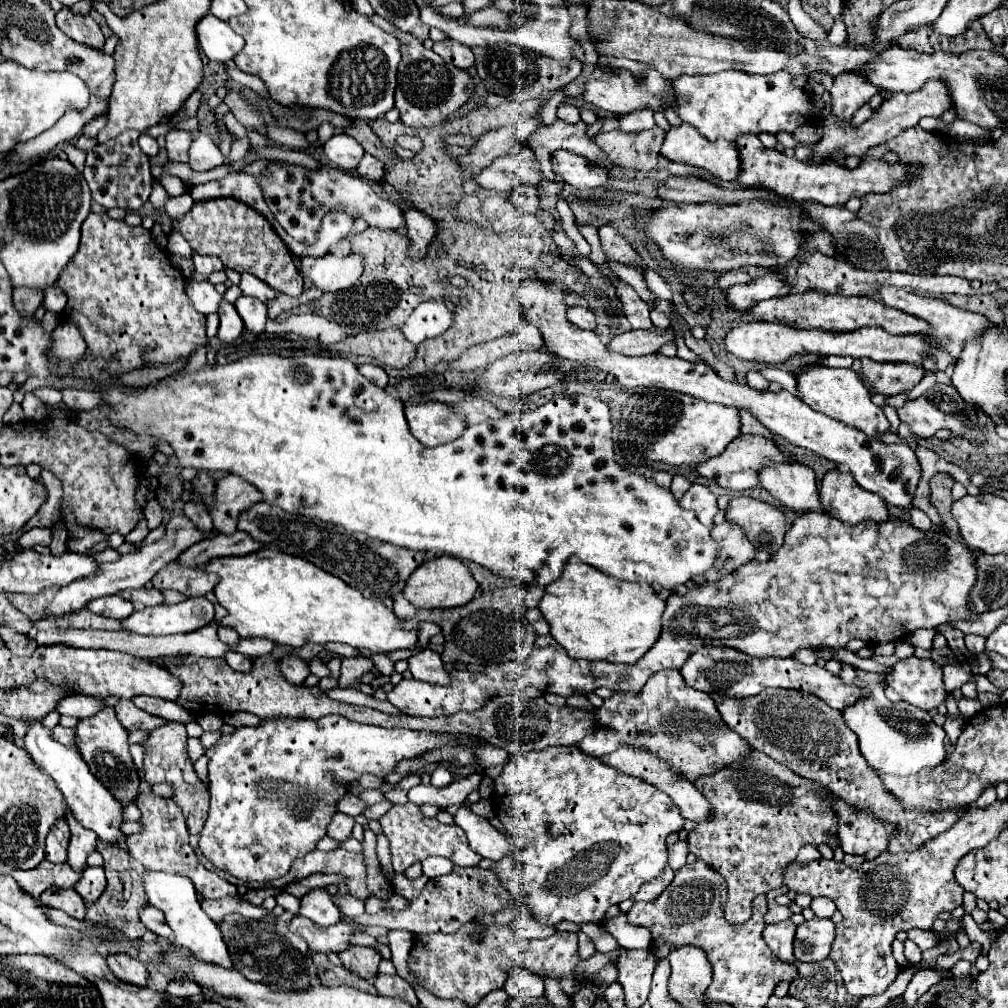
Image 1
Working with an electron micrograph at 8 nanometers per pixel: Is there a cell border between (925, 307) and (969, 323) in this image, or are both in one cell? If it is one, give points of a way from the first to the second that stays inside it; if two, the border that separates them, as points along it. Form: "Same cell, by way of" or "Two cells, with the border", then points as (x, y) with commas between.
Same cell, by way of (950, 311)

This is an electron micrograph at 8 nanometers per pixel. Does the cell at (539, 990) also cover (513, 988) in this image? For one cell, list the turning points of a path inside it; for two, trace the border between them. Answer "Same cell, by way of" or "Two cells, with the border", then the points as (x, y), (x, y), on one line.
Same cell, by way of (513, 979), (510, 986)

